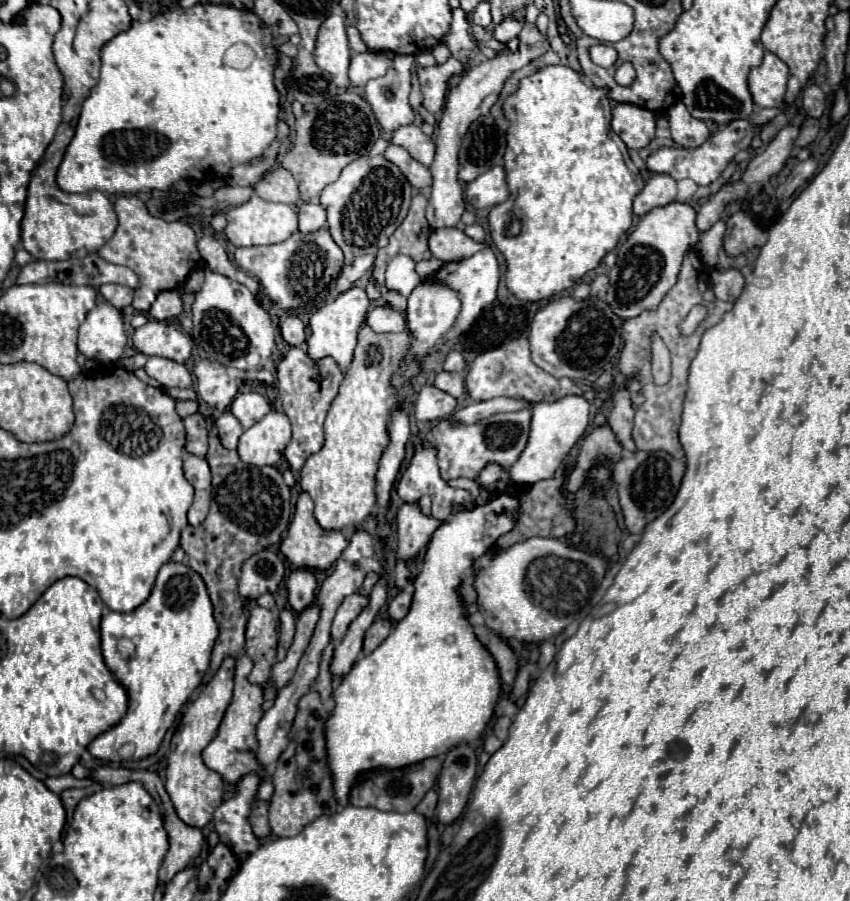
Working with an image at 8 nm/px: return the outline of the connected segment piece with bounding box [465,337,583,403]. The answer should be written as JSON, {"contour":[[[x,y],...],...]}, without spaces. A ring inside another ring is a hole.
{"contour":[[[527,337],[511,339],[503,343],[501,347],[495,347],[491,351],[485,351],[477,355],[477,359],[469,365],[467,379],[465,379],[467,393],[473,401],[487,401],[495,397],[511,397],[511,399],[523,399],[529,403],[539,401],[557,401],[567,395],[583,395],[581,387],[577,387],[571,379],[557,379],[551,373],[539,369],[531,357],[529,357],[529,341]]]}

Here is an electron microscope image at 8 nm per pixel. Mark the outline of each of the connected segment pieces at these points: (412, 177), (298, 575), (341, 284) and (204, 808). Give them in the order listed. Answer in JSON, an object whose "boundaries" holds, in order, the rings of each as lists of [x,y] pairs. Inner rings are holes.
{"boundaries":[[[[389,145],[383,153],[391,163],[399,165],[399,169],[403,169],[403,175],[411,181],[413,187],[417,189],[425,189],[425,187],[431,187],[433,183],[433,177],[431,177],[431,171],[421,165],[419,161],[415,161],[405,149],[399,149],[397,145]]],[[[297,569],[287,579],[287,593],[289,593],[289,605],[293,611],[303,611],[315,601],[315,577],[309,569]]],[[[363,255],[363,257],[357,257],[351,265],[345,265],[339,277],[335,279],[335,291],[349,289],[355,281],[359,281],[373,267],[373,261],[375,261],[375,255]]],[[[227,655],[221,667],[215,671],[215,675],[205,683],[205,687],[199,691],[199,697],[187,705],[187,711],[181,719],[181,725],[177,727],[177,733],[171,741],[171,751],[167,757],[167,773],[165,773],[165,789],[175,805],[177,815],[191,827],[203,829],[211,817],[213,811],[223,803],[225,783],[219,773],[211,771],[203,759],[201,751],[213,741],[217,727],[231,703],[233,697],[233,673],[235,673],[235,657]]]]}

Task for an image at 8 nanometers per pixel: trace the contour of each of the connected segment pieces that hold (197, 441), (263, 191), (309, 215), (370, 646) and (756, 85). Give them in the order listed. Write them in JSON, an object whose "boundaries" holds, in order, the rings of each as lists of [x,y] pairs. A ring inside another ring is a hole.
{"boundaries":[[[[193,413],[189,417],[183,419],[185,423],[185,429],[187,429],[187,443],[185,443],[185,449],[195,455],[195,457],[201,457],[205,459],[207,455],[207,431],[209,431],[209,425],[203,417],[203,413]]],[[[277,167],[275,171],[267,173],[267,177],[263,177],[263,181],[259,181],[257,195],[265,201],[287,203],[287,205],[295,205],[301,199],[297,181],[283,167]]],[[[305,201],[299,207],[299,231],[301,233],[311,233],[327,223],[327,211],[323,209],[321,203],[317,201]]],[[[377,619],[365,633],[365,643],[363,643],[363,653],[371,653],[389,633],[391,633],[391,621],[389,619]]],[[[765,53],[763,63],[749,71],[749,91],[757,107],[779,107],[787,89],[789,69],[773,53]]]]}

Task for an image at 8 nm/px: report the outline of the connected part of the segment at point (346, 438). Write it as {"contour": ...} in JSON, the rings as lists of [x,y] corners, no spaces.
{"contour":[[[363,325],[359,331],[359,343],[355,347],[353,363],[351,363],[349,371],[345,373],[339,395],[331,403],[331,409],[325,419],[325,445],[319,453],[315,453],[307,459],[307,463],[301,471],[301,479],[299,479],[301,489],[305,493],[309,493],[315,503],[317,523],[327,531],[345,531],[347,527],[361,527],[377,503],[375,475],[377,475],[379,459],[389,445],[387,429],[389,429],[391,413],[397,409],[399,399],[401,399],[399,389],[395,389],[391,383],[391,377],[403,365],[409,351],[411,351],[411,333],[409,331],[377,335],[367,325]]]}

